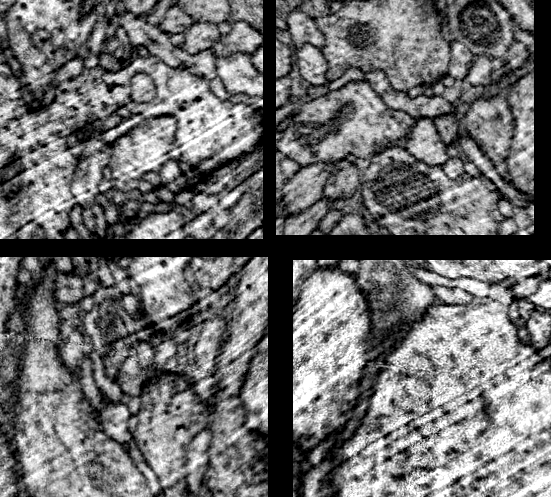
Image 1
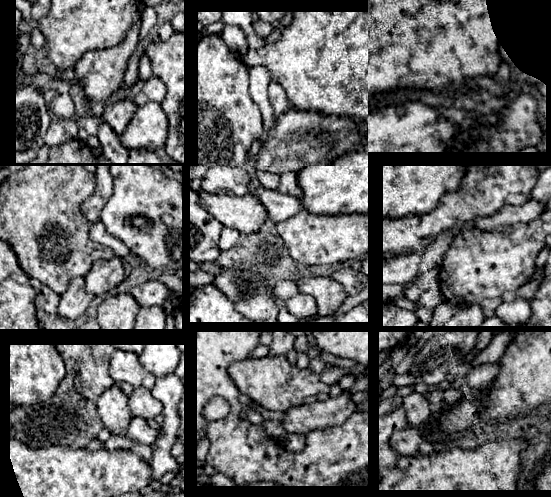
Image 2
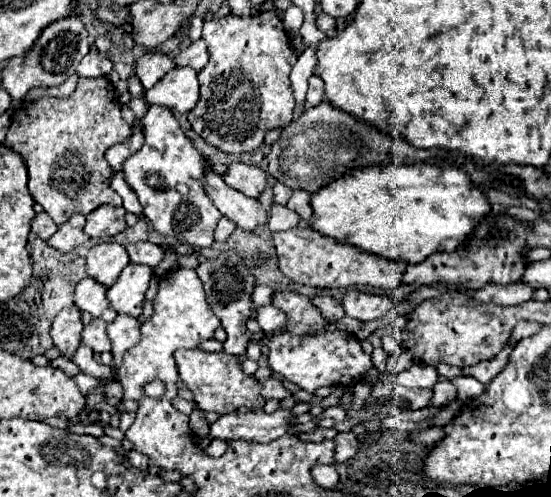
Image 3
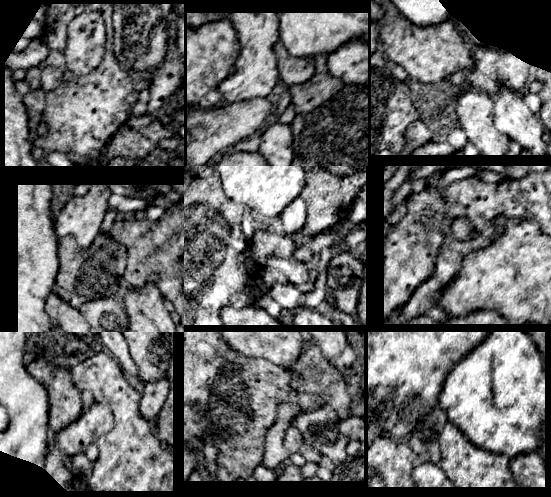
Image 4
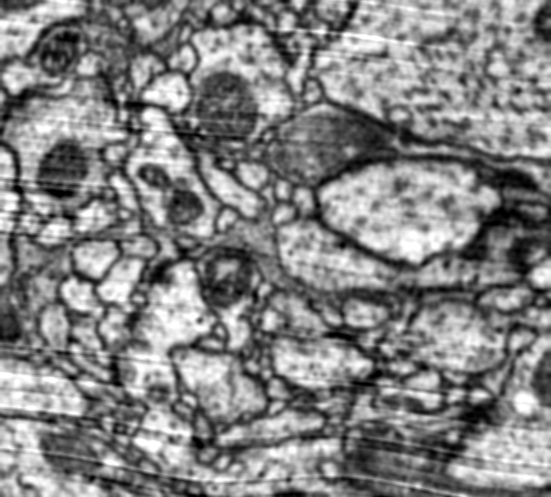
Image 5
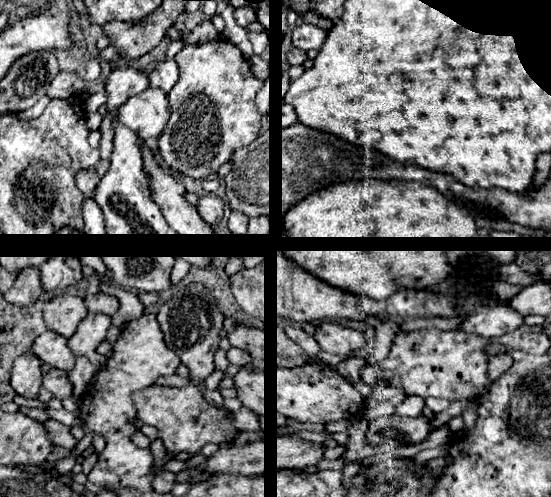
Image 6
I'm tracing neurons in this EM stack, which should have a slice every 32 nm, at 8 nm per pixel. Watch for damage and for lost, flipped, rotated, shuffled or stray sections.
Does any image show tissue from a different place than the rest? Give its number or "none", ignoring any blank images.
4

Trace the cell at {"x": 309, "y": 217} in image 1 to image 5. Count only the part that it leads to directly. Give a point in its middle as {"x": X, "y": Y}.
{"x": 284, "y": 214}

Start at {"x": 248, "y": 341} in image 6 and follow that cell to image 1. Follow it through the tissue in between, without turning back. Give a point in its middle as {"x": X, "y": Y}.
{"x": 214, "y": 275}

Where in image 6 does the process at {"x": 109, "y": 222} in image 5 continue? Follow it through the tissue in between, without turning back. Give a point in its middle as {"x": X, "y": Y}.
{"x": 60, "y": 272}

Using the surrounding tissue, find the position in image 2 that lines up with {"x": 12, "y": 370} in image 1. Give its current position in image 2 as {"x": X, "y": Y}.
{"x": 513, "y": 427}

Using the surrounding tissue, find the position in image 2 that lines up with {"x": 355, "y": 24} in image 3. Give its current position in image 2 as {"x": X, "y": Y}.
{"x": 293, "y": 21}

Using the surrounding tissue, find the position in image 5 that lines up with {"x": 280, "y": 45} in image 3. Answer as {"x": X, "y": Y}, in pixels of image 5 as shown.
{"x": 271, "y": 51}

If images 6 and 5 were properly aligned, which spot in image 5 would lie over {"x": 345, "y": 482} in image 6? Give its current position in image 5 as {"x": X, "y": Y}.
{"x": 351, "y": 443}

